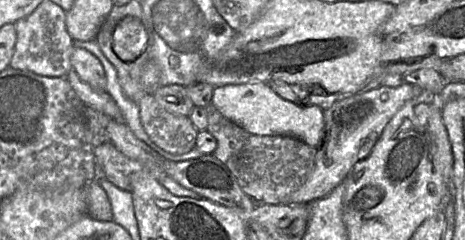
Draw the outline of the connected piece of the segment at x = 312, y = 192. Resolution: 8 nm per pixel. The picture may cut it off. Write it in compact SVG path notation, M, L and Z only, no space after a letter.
M410 83L397 87L379 86L355 94L323 110L323 138L317 147L315 164L306 181L289 197L288 204L307 204L327 196L347 177L358 160L365 158L381 135L387 123L421 89Z

